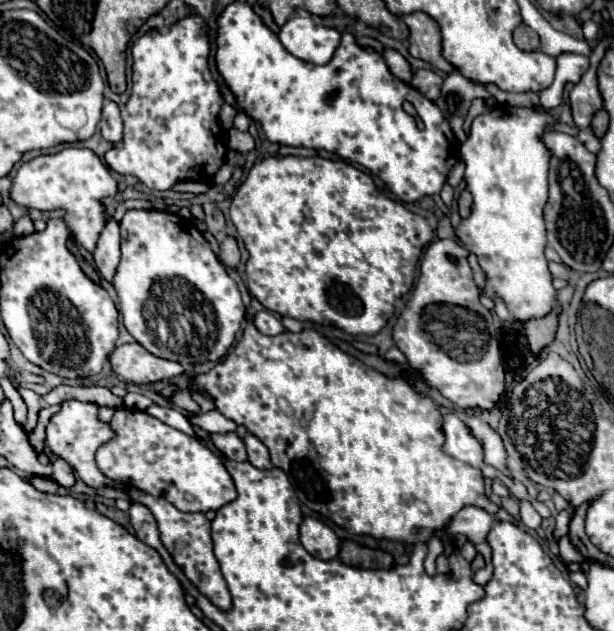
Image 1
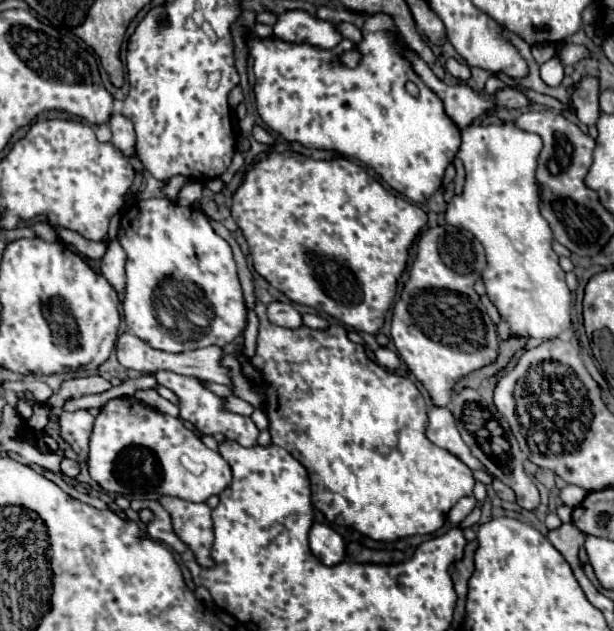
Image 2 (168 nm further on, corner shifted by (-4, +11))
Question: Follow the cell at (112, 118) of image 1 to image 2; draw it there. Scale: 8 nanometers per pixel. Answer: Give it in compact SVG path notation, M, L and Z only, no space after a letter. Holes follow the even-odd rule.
M113 113L109 119L109 127L113 133L113 145L123 151L125 155L135 155L135 131L131 121L127 121L127 117L123 117L121 113Z

